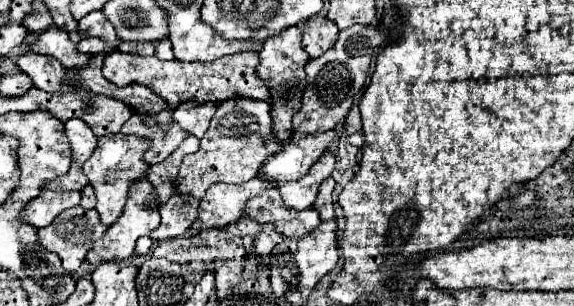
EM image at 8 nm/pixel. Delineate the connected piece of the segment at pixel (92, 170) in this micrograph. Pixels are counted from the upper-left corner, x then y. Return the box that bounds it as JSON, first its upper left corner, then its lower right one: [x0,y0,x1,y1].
[84,135,150,225]

